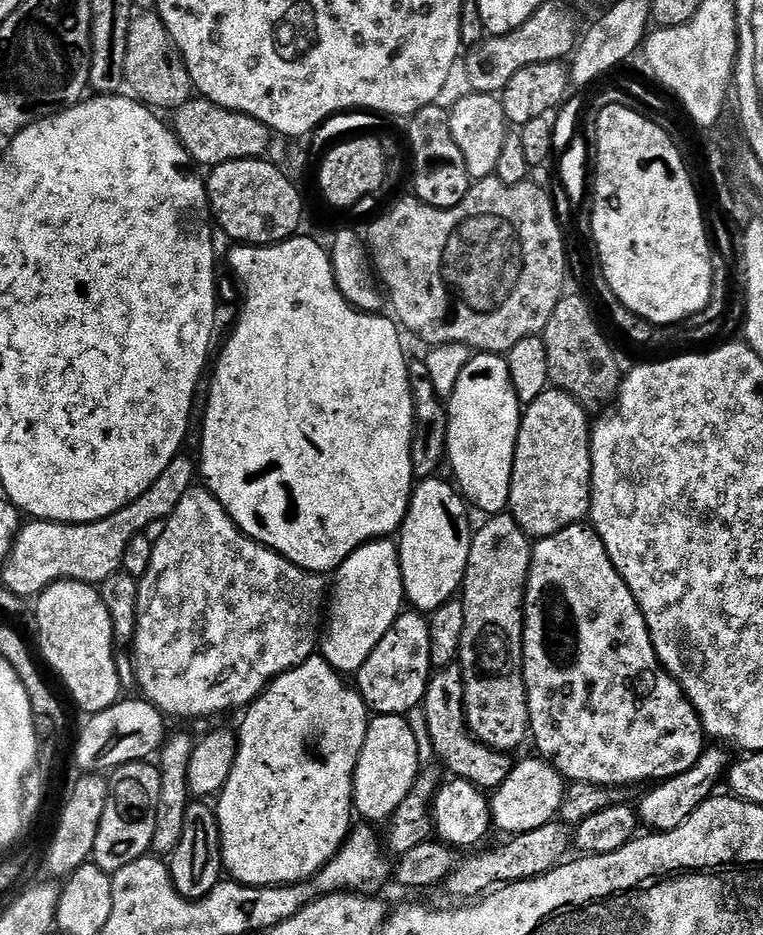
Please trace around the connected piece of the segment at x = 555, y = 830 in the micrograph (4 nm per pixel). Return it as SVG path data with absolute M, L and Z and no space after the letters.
M551 822L540 829L532 829L505 839L505 844L493 852L480 852L459 861L446 879L448 892L456 902L472 902L493 891L497 885L517 884L520 880L534 880L545 872L560 867L568 852L570 832L563 823Z

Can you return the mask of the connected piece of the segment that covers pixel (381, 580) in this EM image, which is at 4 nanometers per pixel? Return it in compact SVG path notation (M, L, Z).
M388 538L371 540L351 552L335 569L335 576L336 581L330 584L332 601L326 604L328 625L322 628L322 655L337 672L356 674L406 608L397 545Z

